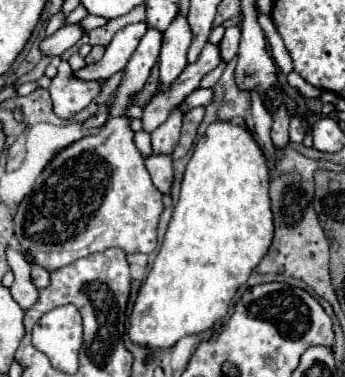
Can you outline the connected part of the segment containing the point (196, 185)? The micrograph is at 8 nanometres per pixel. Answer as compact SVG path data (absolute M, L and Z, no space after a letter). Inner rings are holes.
M215 121L195 145L185 169L181 195L167 227L161 251L139 289L131 313L129 337L133 343L167 349L189 333L201 333L227 315L237 289L247 283L251 271L259 265L273 239L273 215L269 201L269 167L257 143L255 133L239 123Z

